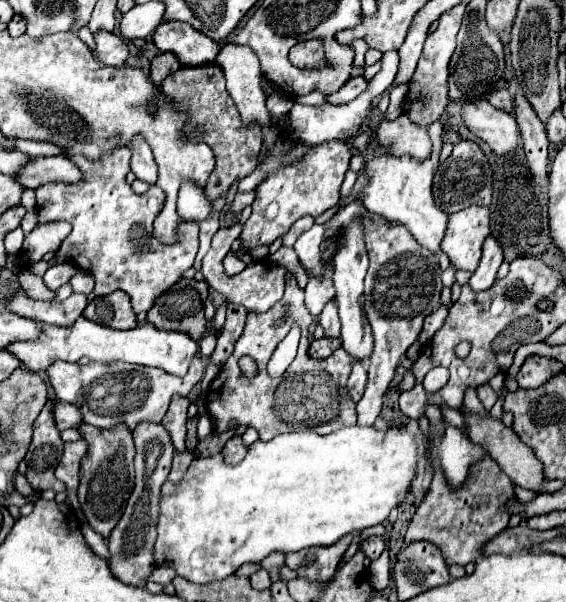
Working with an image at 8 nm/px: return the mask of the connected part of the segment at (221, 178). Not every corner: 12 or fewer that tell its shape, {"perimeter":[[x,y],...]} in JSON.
{"perimeter":[[218,64],[182,66],[162,94],[182,132],[216,154],[206,196],[254,172],[262,128],[246,126]]}

